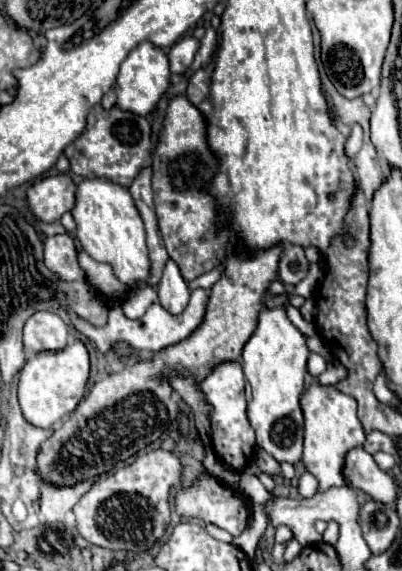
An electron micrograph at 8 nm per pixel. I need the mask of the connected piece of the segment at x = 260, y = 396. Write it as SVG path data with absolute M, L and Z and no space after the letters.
M285 306L261 310L257 330L245 344L241 356L245 380L253 390L253 400L247 406L247 418L257 434L257 446L269 452L277 462L293 466L301 460L303 452L303 414L299 398L305 390L303 378L307 372L307 356L309 348L305 336L291 324L285 314Z

